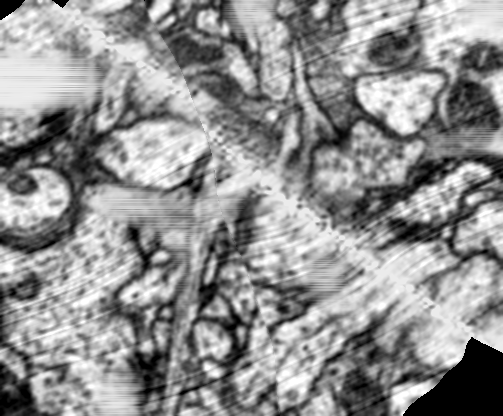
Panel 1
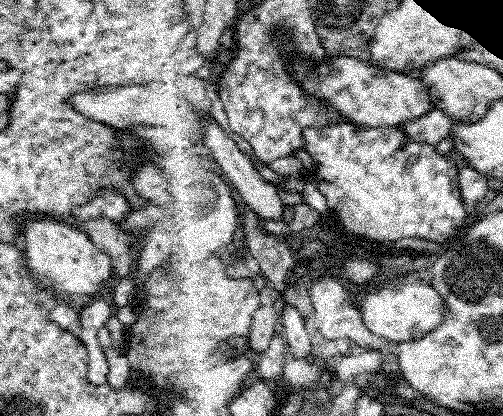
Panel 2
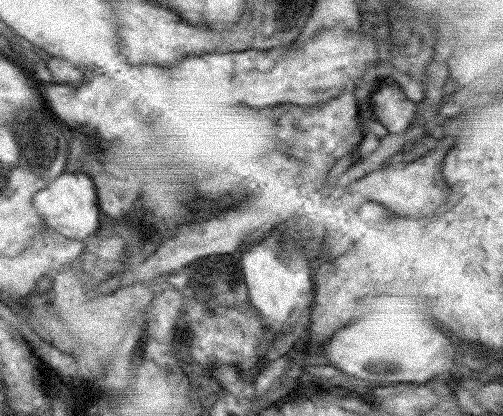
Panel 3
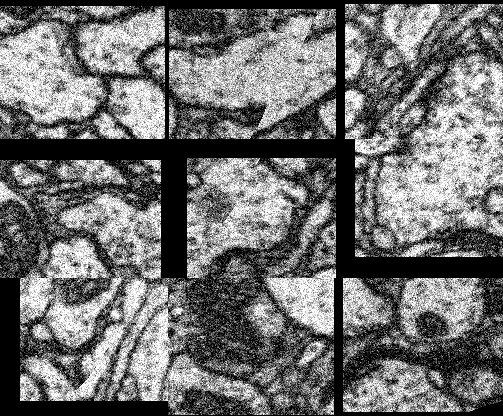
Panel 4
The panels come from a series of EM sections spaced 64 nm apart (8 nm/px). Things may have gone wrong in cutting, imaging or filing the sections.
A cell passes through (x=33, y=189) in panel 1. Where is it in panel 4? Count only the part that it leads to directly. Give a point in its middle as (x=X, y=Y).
(x=451, y=293)

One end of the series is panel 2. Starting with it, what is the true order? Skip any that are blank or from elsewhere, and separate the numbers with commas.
2, 3, 1, 4

